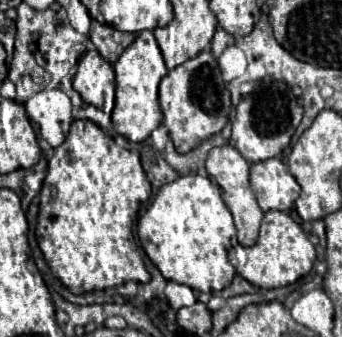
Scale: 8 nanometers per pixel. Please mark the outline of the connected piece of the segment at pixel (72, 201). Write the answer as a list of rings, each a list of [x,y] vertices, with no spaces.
[[[88,119],[72,123],[66,141],[54,149],[48,161],[36,227],[44,259],[72,293],[120,287],[124,281],[150,281],[132,233],[138,209],[150,193],[138,153],[118,147]]]

